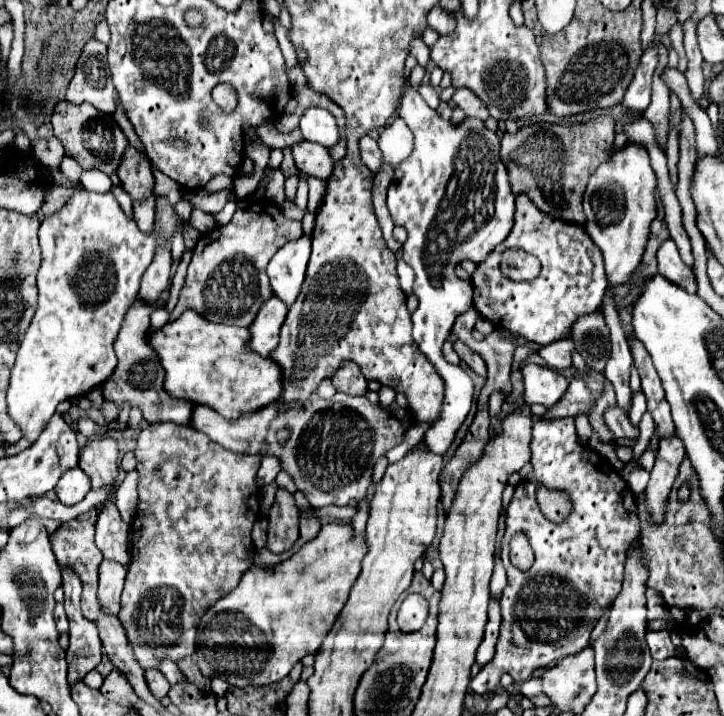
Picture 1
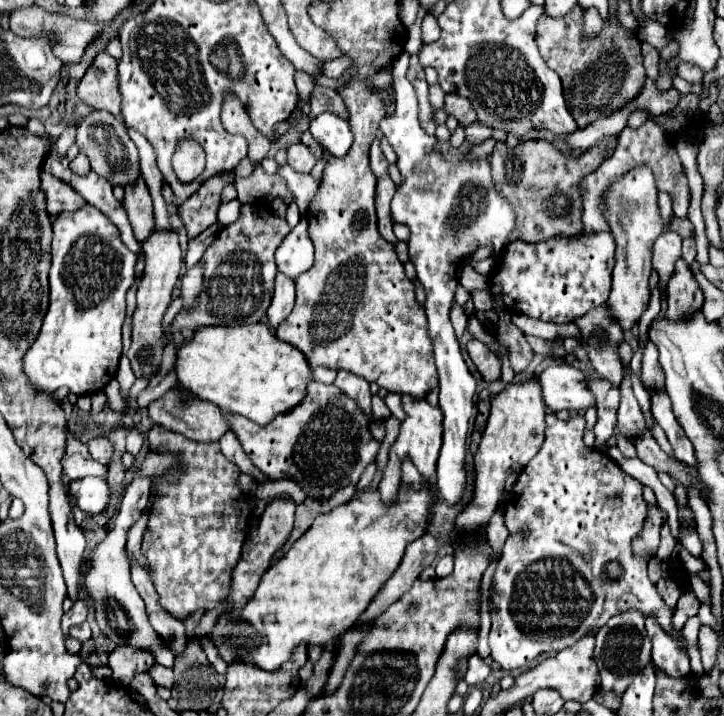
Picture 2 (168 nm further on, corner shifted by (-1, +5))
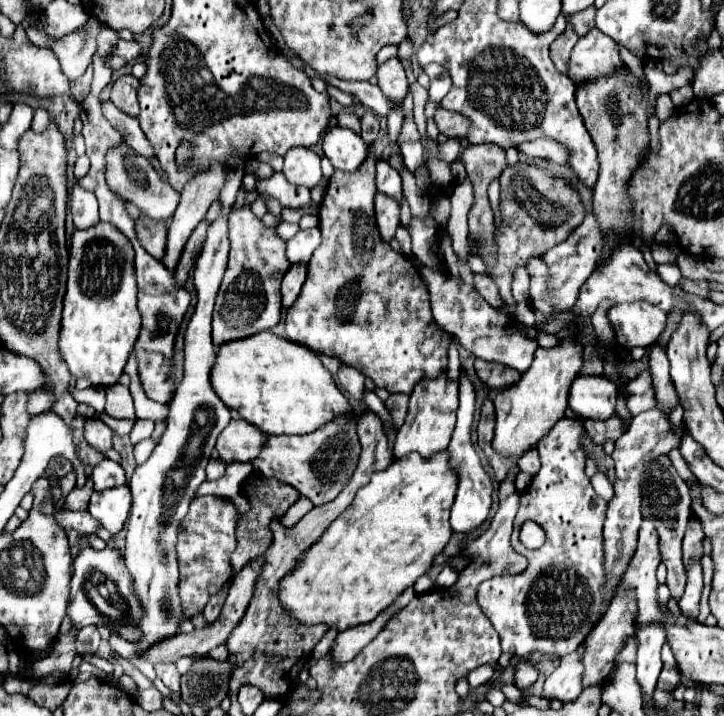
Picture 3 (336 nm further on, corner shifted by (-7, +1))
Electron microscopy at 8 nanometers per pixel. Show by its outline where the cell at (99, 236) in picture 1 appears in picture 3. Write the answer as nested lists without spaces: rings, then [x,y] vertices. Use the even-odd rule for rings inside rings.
[[[96,224],[72,234],[68,290],[64,298],[60,352],[74,378],[88,378],[94,386],[108,388],[118,382],[140,332],[140,312],[136,308],[134,250],[130,242],[108,246],[100,242],[96,252],[90,238],[126,238],[112,224]]]

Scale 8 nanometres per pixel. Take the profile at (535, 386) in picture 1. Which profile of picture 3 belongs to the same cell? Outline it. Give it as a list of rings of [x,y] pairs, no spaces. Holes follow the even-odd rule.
[[[578,376],[570,388],[570,408],[592,420],[612,418],[616,398],[618,386],[606,376]]]

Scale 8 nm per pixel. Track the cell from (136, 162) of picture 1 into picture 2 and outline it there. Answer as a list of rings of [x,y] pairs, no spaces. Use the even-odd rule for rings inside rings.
[[[142,176],[134,184],[124,186],[126,196],[124,196],[124,208],[128,212],[130,224],[134,228],[134,236],[138,242],[144,242],[154,228],[154,214],[152,214],[152,198],[146,188],[146,182]]]

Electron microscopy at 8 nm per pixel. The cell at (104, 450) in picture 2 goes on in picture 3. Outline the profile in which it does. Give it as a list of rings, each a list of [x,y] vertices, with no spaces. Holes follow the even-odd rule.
[[[88,418],[84,422],[84,438],[98,452],[112,448],[112,430],[98,418]]]

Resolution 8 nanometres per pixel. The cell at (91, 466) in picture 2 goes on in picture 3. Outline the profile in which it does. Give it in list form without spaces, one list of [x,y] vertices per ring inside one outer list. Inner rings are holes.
[[[102,460],[92,470],[92,480],[94,480],[94,490],[98,490],[98,492],[126,484],[126,476],[124,476],[122,466],[112,460]]]

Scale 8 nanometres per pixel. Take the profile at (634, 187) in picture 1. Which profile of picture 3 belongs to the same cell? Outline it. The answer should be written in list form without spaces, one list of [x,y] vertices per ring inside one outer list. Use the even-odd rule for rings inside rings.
[[[648,302],[616,304],[610,310],[610,322],[616,330],[618,344],[624,348],[648,348],[658,342],[666,328],[666,314]]]

